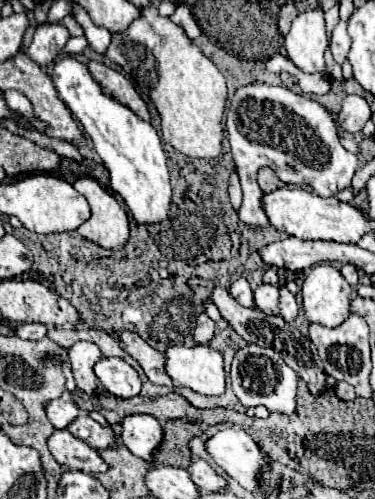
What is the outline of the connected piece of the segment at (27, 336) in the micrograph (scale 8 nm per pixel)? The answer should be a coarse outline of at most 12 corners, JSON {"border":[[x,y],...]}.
{"border":[[22,324],[16,336],[40,340],[46,336],[44,324]]}

